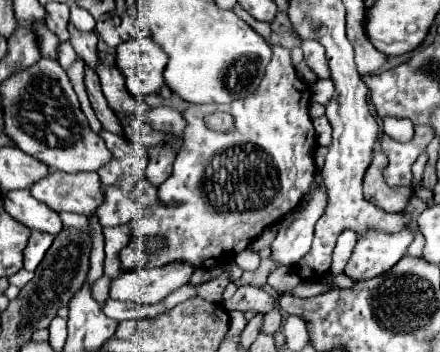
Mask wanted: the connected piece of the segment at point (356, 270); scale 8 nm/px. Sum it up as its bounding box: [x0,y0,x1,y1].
[344,229,414,281]

